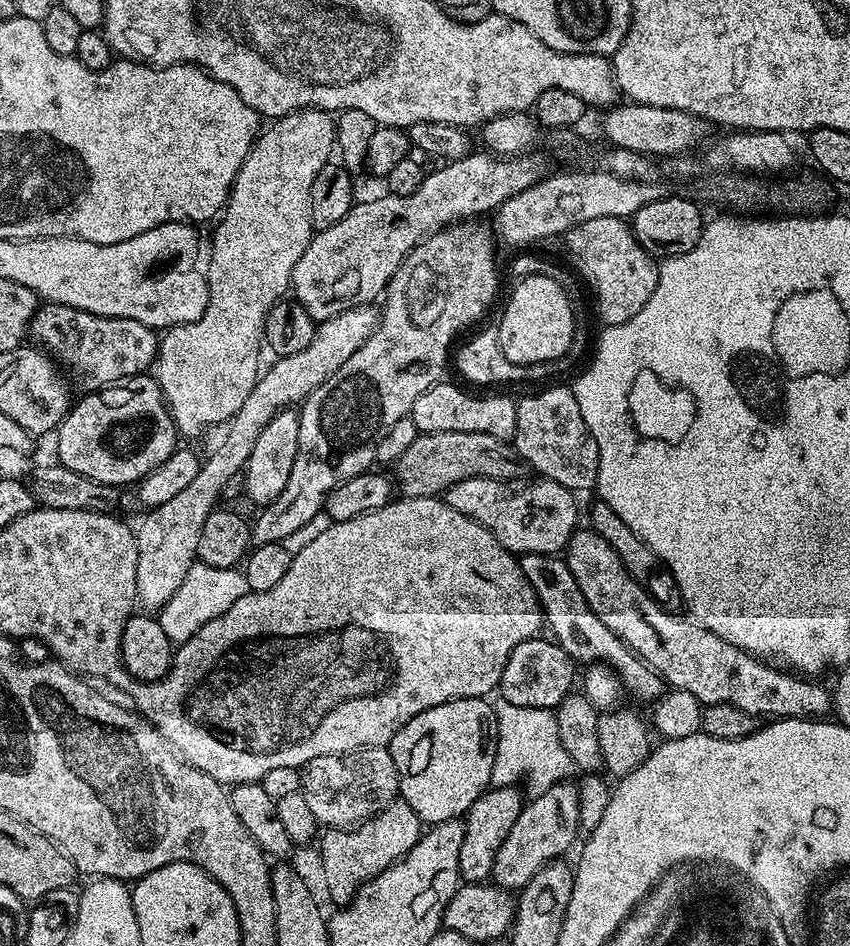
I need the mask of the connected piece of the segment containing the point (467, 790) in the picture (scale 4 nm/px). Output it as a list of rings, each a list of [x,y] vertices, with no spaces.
[[[475,696],[422,710],[387,745],[398,770],[399,799],[405,800],[425,825],[461,819],[492,784],[498,726],[496,709],[488,702]]]

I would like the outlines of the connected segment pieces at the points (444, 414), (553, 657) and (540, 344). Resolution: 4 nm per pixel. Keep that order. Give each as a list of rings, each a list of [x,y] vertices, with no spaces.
[[[437,382],[430,385],[411,410],[417,433],[462,430],[466,434],[490,434],[509,442],[516,439],[516,400],[508,396],[471,396],[452,384]]]
[[[542,636],[532,637],[520,642],[511,651],[511,657],[499,679],[499,697],[512,706],[555,709],[573,689],[574,667],[575,661],[555,641]]]
[[[528,276],[524,280],[515,281],[514,287],[516,289],[509,294],[508,305],[500,316],[500,324],[498,323],[502,354],[506,354],[510,362],[519,364],[551,364],[562,358],[576,336],[576,320],[566,290],[553,277],[546,276]]]

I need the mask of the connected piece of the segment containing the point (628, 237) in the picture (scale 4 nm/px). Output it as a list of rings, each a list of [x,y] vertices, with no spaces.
[[[593,218],[591,222],[582,222],[582,226],[574,226],[566,233],[567,240],[568,252],[576,263],[575,271],[596,295],[601,325],[626,322],[650,302],[650,294],[658,286],[660,269],[654,257],[638,242],[627,219]]]

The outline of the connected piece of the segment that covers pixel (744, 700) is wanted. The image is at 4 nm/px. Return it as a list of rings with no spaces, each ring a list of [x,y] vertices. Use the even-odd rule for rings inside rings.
[[[584,526],[573,532],[562,555],[565,562],[568,563],[570,574],[574,574],[574,582],[578,582],[578,590],[582,590],[582,598],[588,603],[588,609],[594,614],[598,614],[600,621],[635,656],[639,656],[649,668],[655,670],[669,689],[694,694],[701,706],[729,704],[738,706],[738,710],[757,718],[768,716],[764,718],[803,720],[805,718],[824,718],[832,712],[831,691],[827,687],[824,689],[822,685],[816,684],[820,682],[813,682],[803,675],[781,670],[763,659],[743,652],[738,646],[718,638],[718,634],[707,632],[703,626],[687,615],[684,615],[685,617],[674,616],[678,614],[673,614],[663,604],[659,604],[654,597],[648,595],[646,588],[641,586],[624,568],[623,563],[619,560],[619,555],[614,552],[610,543],[592,531],[590,527]]]

